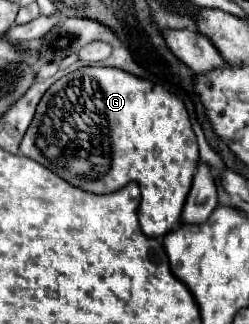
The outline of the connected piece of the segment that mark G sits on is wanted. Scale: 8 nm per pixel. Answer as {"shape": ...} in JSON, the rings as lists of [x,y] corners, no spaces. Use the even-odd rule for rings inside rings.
{"shape":[[[80,67],[78,71],[60,77],[44,93],[22,143],[26,143],[26,139],[30,139],[30,147],[34,147],[30,159],[84,191],[112,193],[126,183],[136,181],[142,191],[138,207],[140,229],[148,237],[164,237],[170,229],[178,227],[198,165],[198,143],[184,101],[166,87],[118,67]]]}

